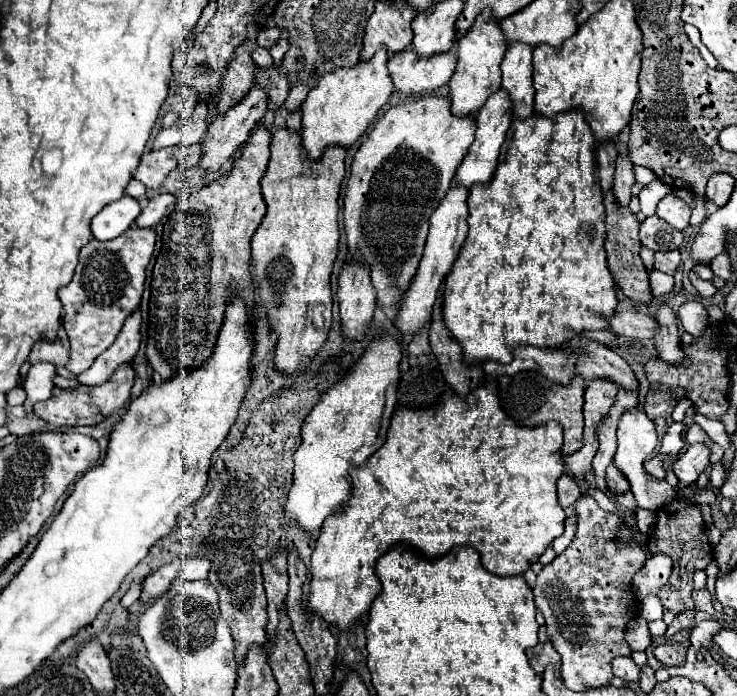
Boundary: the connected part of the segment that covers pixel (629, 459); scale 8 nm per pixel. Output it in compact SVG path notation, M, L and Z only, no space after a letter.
M636 407L632 411L624 411L624 415L618 423L618 449L616 449L616 455L614 455L614 465L628 479L630 491L634 493L638 505L642 509L650 509L650 511L658 511L660 507L668 505L668 501L672 501L676 497L676 491L664 479L656 479L644 469L644 461L654 453L656 447L658 447L656 427L648 419L644 409Z

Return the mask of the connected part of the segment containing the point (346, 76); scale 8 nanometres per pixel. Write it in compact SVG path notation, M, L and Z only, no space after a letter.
M376 51L366 63L358 63L350 69L336 69L326 73L318 87L308 93L302 103L302 147L312 161L320 161L328 147L350 147L356 143L368 125L374 121L378 109L390 99L394 87L386 69L388 53Z

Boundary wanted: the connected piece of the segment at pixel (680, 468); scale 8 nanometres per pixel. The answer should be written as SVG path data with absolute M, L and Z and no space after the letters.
M694 443L688 447L686 453L678 457L674 463L674 473L678 477L678 489L690 485L698 479L698 475L710 465L710 445L708 443Z

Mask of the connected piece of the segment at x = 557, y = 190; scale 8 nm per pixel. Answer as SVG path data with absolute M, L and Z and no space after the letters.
M568 111L560 113L554 121L548 117L532 115L524 121L512 121L506 141L500 151L498 167L488 185L474 185L470 189L468 197L468 237L460 249L460 255L452 267L452 271L446 277L444 287L444 325L452 333L452 339L460 345L464 353L464 361L468 365L496 361L496 363L510 363L512 351L524 345L534 347L546 347L546 349L558 349L564 347L570 339L580 335L584 329L588 331L600 331L608 327L610 315L616 311L618 299L616 299L616 283L612 279L612 273L606 263L606 249L604 249L604 201L602 191L598 185L598 173L596 173L596 157L594 157L594 135L584 119L582 111Z

